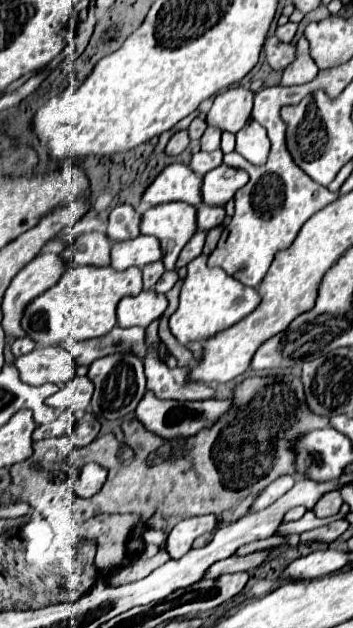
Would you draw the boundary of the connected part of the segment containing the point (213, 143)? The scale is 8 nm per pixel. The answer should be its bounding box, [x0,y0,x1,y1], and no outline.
[199,127,221,151]

